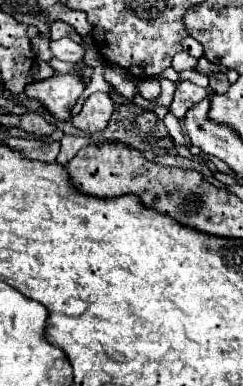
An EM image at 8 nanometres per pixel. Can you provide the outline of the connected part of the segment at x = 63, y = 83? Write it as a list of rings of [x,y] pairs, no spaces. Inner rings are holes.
[[[78,72],[68,74],[54,74],[40,82],[30,82],[26,86],[26,94],[32,98],[42,100],[42,104],[58,118],[68,120],[70,108],[76,104],[76,100],[84,92],[84,82]]]

